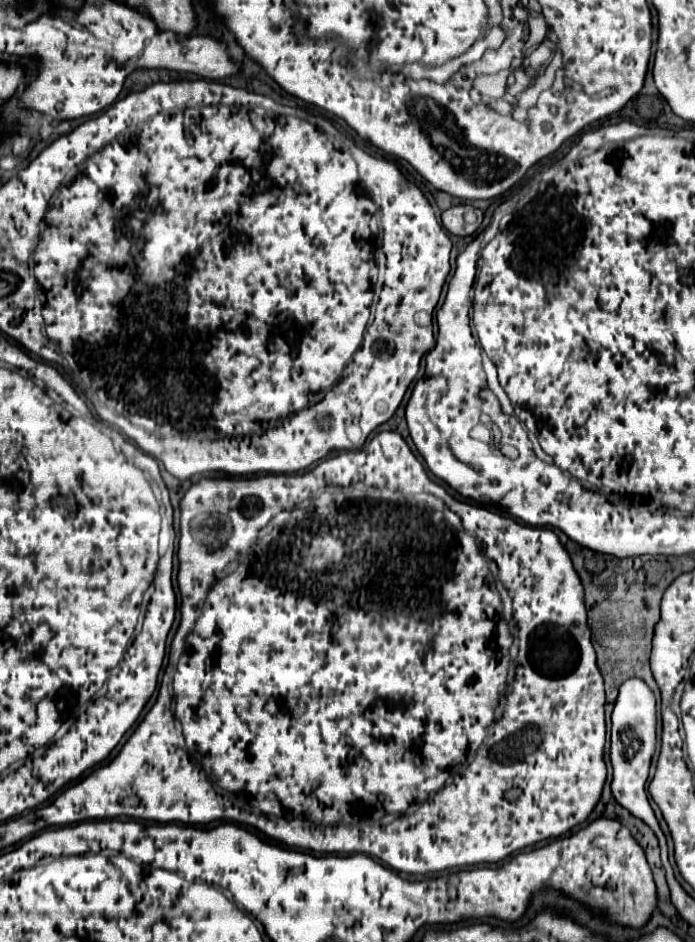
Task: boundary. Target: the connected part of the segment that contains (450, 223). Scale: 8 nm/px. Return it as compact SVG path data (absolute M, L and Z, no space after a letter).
M457 205L457 207L443 211L441 219L443 219L443 227L449 233L467 237L467 235L473 235L477 231L477 227L481 225L483 211L479 211L471 205Z

